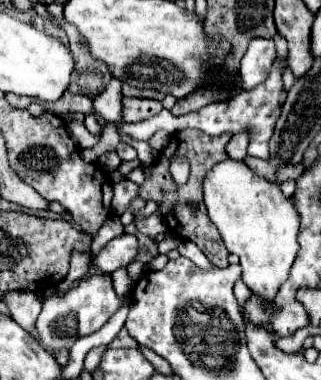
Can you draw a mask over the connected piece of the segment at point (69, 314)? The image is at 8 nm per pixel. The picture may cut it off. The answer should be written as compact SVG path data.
M92 274L82 278L80 284L68 290L62 298L52 290L48 290L44 296L46 300L36 320L36 330L42 338L42 344L54 350L72 348L72 342L76 342L76 338L100 330L108 322L108 318L116 312L116 306L120 306L122 302L114 292L112 276L108 274Z

